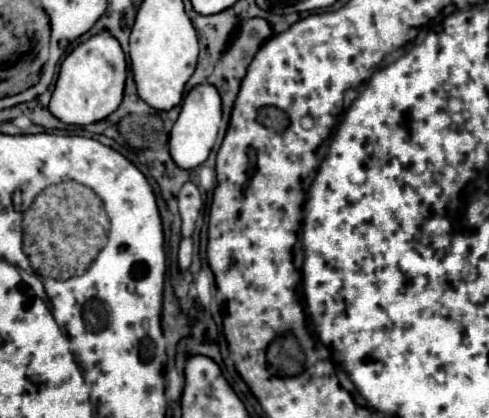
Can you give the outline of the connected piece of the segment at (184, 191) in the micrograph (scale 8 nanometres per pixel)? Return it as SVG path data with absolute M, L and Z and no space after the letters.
M187 182L181 188L177 200L179 200L181 218L197 218L199 216L203 200L201 200L201 194L199 194L199 190L197 190L197 186L193 182Z

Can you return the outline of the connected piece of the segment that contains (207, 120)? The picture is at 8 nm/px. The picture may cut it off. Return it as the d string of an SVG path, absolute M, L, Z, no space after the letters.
M203 82L185 96L181 114L171 130L169 150L171 150L171 158L175 160L175 164L185 170L191 170L191 168L197 168L199 164L203 164L217 140L219 126L221 126L221 96L213 84Z

